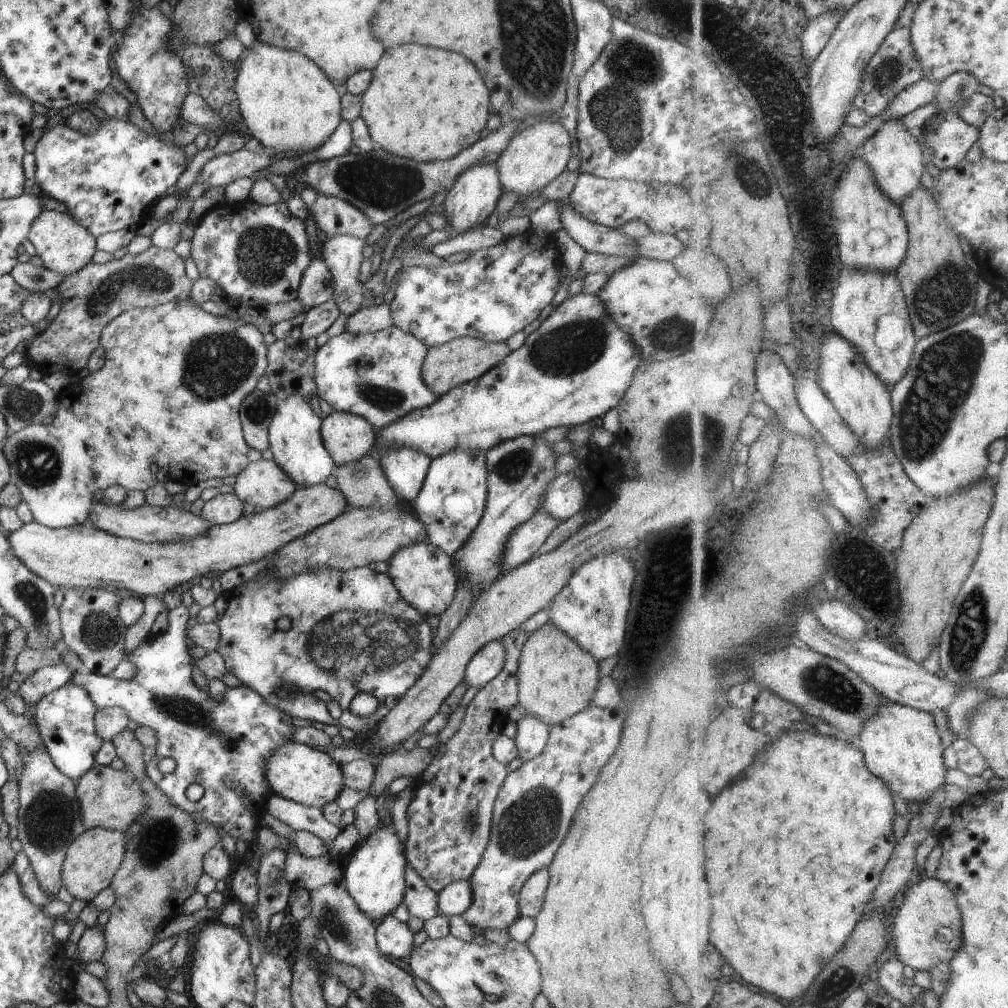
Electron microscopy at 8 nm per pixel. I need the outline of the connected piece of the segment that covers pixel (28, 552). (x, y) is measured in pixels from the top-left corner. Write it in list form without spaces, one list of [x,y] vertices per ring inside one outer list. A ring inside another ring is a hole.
[[[317,483],[308,487],[297,486],[285,500],[279,501],[259,513],[249,514],[249,516],[241,515],[234,521],[221,526],[209,525],[204,533],[186,541],[144,543],[109,535],[87,523],[54,529],[35,521],[22,523],[20,527],[10,532],[6,539],[13,554],[33,574],[45,579],[54,588],[63,590],[71,587],[115,588],[115,590],[129,590],[129,592],[134,592],[139,597],[146,597],[147,595],[161,597],[164,592],[171,591],[174,586],[179,586],[194,576],[205,577],[213,576],[215,573],[221,574],[229,569],[258,561],[265,555],[272,554],[290,540],[335,518],[347,508],[346,503],[341,491],[329,488],[324,483]]]

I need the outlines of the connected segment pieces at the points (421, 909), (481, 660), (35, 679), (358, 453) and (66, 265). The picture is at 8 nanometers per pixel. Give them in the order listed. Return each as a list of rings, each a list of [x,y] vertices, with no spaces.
[[[407,864],[404,870],[404,893],[402,902],[409,916],[425,922],[438,913],[437,893]]]
[[[499,639],[486,642],[467,662],[463,681],[467,682],[468,686],[482,687],[499,672],[504,658],[504,646]]]
[[[63,663],[47,665],[25,676],[15,693],[18,693],[26,705],[33,708],[43,695],[67,683],[72,674],[73,672]]]
[[[332,411],[321,419],[320,437],[332,461],[340,467],[369,455],[376,432],[362,416]]]
[[[43,209],[31,221],[28,229],[26,238],[34,246],[35,254],[42,260],[43,268],[53,270],[63,277],[77,272],[84,264],[91,261],[91,256],[96,250],[96,237],[73,220],[69,213]]]

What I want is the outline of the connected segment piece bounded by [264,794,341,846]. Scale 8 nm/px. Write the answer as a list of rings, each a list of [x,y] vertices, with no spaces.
[[[269,794],[264,803],[265,812],[296,831],[309,831],[320,838],[327,846],[335,840],[341,828],[331,824],[320,808],[308,807],[287,800],[275,794]]]

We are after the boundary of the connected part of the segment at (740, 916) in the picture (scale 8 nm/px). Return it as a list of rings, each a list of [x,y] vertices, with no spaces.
[[[797,731],[785,732],[773,742],[773,746],[763,752],[763,756],[759,756],[759,760],[755,760],[751,768],[747,768],[745,776],[731,784],[731,788],[727,788],[723,796],[715,798],[713,812],[711,816],[707,816],[707,856],[711,856],[711,860],[707,860],[707,880],[711,884],[711,898],[715,908],[711,920],[711,942],[726,958],[728,971],[732,974],[758,986],[764,992],[775,994],[779,999],[794,1001],[805,996],[824,966],[845,948],[849,936],[867,910],[867,904],[873,900],[873,894],[882,882],[882,874],[898,846],[899,840],[893,836],[893,820],[897,810],[893,804],[890,786],[867,768],[864,752],[849,741],[837,736]]]

